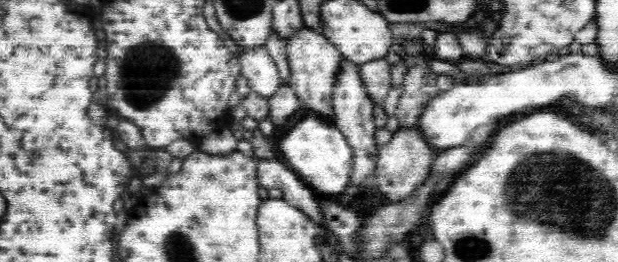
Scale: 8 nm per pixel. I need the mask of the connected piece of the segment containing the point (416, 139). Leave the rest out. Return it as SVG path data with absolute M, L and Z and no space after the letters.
M417 125L413 128L399 128L392 139L379 148L377 168L374 170L375 188L389 203L407 200L417 188L425 184L436 155L437 150L423 140Z

